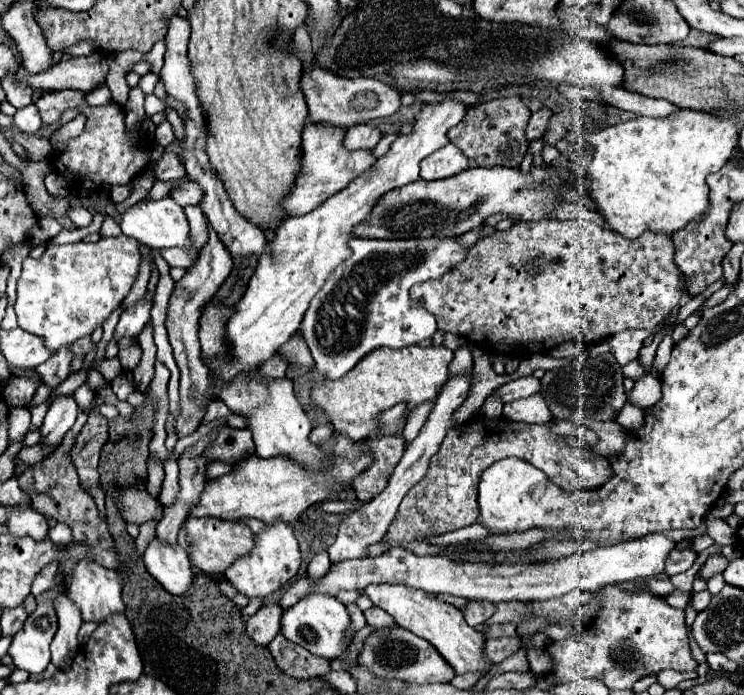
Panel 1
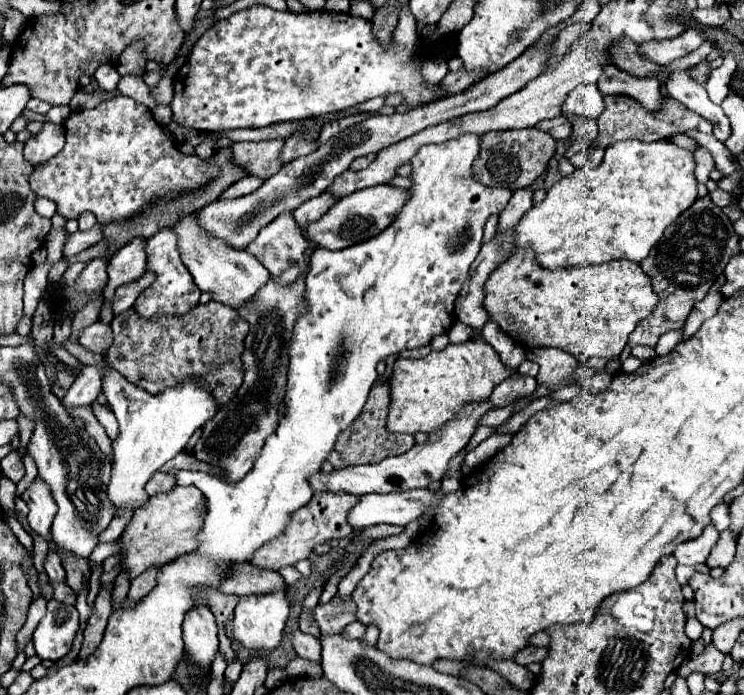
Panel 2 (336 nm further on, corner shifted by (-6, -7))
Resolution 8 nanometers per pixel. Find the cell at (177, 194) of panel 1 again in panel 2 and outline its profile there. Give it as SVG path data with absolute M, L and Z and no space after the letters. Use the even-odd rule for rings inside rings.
M244 176L242 180L238 180L236 184L232 184L224 196L220 198L238 198L238 196L244 196L244 194L250 194L254 192L256 188L260 188L264 184L264 178L258 178L258 176Z

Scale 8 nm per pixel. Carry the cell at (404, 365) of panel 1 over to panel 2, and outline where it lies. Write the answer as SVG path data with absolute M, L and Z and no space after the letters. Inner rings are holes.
M482 338L464 344L448 344L440 352L430 352L420 360L396 360L392 386L392 404L386 426L390 432L436 432L448 424L462 406L470 402L484 402L490 398L494 386L504 382L516 370L508 368L498 352Z

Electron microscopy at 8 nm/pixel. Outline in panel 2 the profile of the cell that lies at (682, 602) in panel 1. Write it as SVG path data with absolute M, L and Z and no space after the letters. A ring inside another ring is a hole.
M688 618L688 622L686 622L686 636L690 640L698 640L702 636L702 630L704 630L704 626L696 618Z

